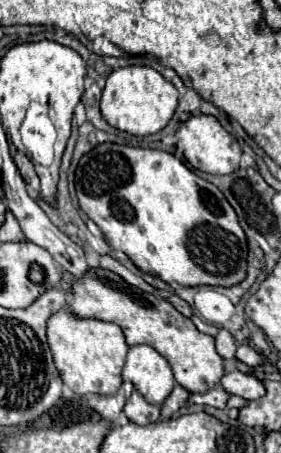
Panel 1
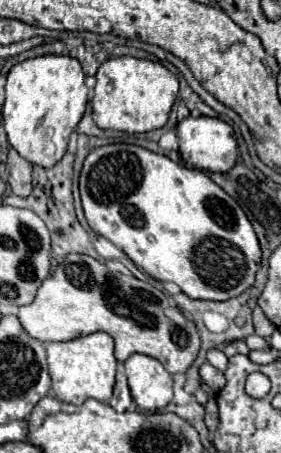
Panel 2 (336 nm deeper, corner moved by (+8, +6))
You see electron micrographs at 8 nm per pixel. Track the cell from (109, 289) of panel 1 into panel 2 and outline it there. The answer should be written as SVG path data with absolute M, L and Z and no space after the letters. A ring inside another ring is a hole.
M88 255L64 257L56 271L40 285L36 299L18 309L18 319L24 331L42 343L70 341L104 331L116 343L114 357L118 363L124 363L134 353L142 353L158 359L172 375L178 371L184 373L200 351L196 325L170 303L168 295L134 275L114 273Z

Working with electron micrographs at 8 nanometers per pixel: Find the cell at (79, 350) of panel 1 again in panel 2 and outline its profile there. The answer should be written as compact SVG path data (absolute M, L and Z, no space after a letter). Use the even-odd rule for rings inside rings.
M90 333L66 343L48 343L46 353L52 391L58 401L74 405L82 405L86 399L96 399L102 403L110 401L116 375L116 357L114 339L108 333Z

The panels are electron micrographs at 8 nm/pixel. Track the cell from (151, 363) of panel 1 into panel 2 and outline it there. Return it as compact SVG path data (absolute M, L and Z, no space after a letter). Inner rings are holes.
M136 353L124 367L132 399L142 411L158 411L172 401L172 375L160 361Z

